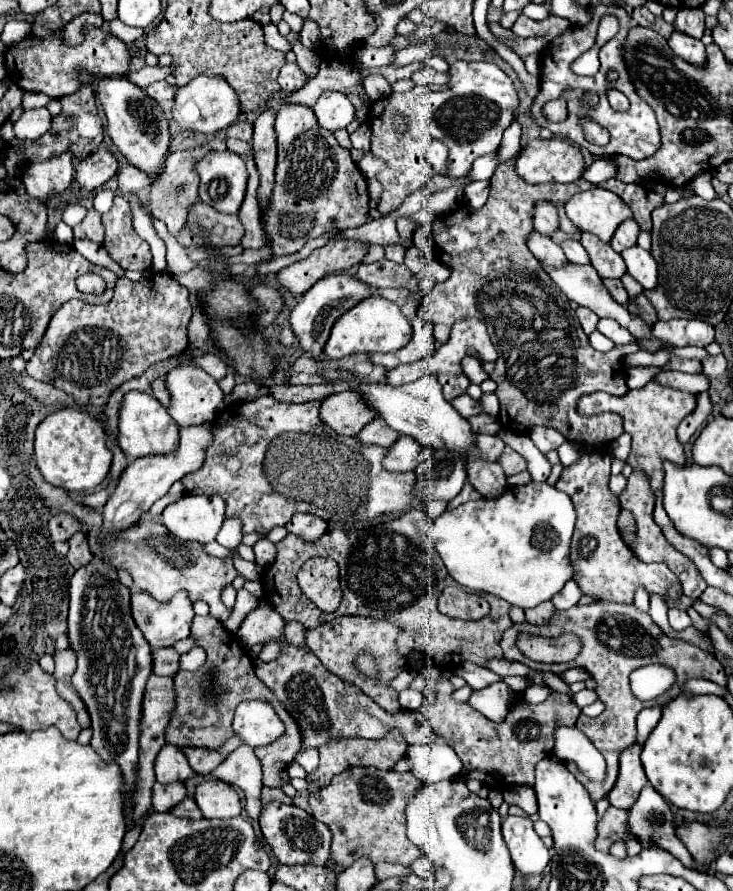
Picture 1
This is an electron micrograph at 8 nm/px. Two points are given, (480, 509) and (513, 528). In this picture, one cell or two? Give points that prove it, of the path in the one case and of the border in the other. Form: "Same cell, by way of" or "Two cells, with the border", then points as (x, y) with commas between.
Same cell, by way of (493, 527)

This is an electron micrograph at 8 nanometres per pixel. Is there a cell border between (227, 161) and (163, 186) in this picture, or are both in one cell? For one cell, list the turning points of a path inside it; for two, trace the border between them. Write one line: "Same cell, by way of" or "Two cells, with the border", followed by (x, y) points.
Two cells, with the border (200, 201), (198, 195), (200, 178), (194, 171), (195, 162), (211, 150), (223, 151), (226, 149)

